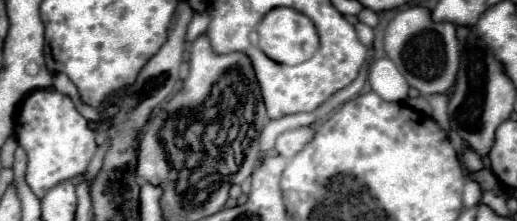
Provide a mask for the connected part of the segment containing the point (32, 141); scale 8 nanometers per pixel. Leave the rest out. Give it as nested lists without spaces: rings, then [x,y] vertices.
[[[34,90],[24,100],[18,116],[16,140],[28,154],[26,184],[38,198],[44,198],[44,194],[58,182],[82,174],[96,152],[94,130],[90,130],[86,118],[76,112],[72,100],[56,90]]]

